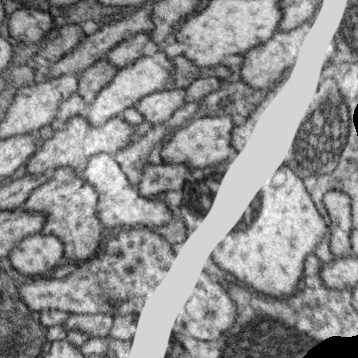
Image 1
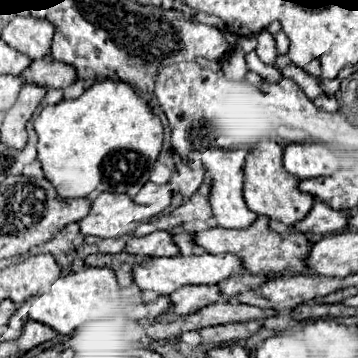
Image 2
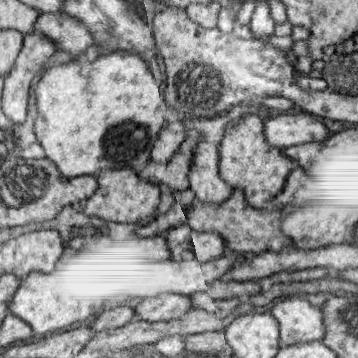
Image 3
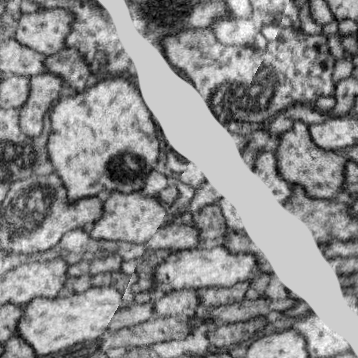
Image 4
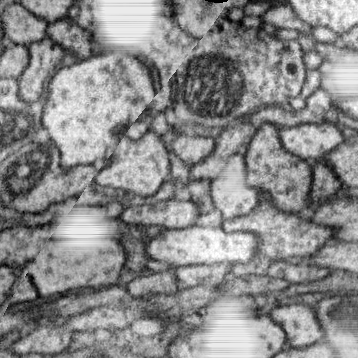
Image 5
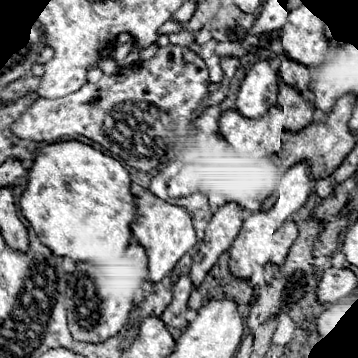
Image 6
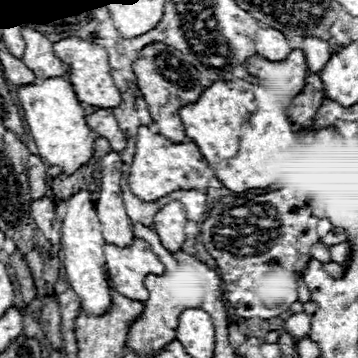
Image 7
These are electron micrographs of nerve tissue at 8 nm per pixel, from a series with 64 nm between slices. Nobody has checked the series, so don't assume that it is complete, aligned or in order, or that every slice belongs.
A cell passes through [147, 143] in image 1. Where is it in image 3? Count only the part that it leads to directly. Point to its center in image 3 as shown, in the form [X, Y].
[175, 177]

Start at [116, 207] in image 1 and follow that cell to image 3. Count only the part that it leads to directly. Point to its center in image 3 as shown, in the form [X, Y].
[204, 181]

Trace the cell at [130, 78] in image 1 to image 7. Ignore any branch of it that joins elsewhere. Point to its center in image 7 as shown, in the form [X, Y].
[82, 240]

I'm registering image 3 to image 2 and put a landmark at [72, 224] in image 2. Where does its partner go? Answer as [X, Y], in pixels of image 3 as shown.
[73, 205]

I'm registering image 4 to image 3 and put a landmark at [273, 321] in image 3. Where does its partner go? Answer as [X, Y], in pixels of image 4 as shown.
[301, 336]

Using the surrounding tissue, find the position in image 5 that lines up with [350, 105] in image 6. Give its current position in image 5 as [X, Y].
[343, 235]

